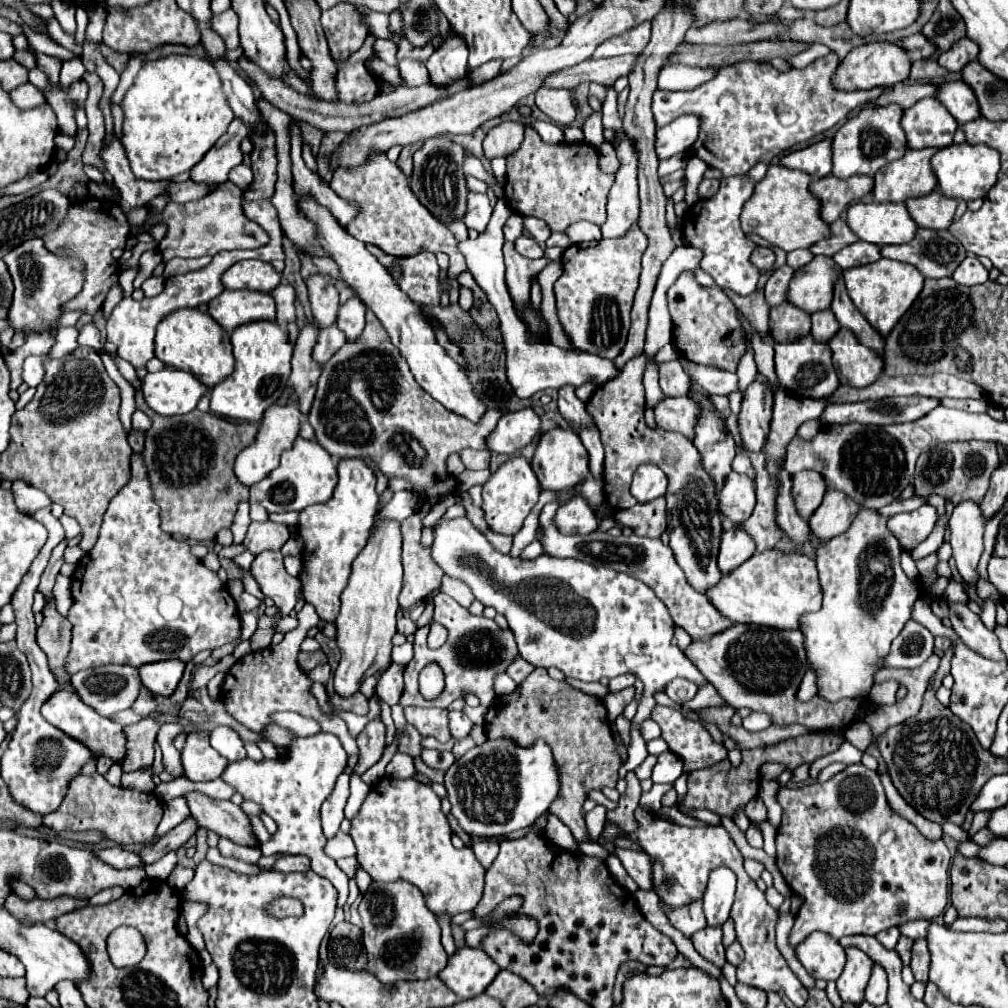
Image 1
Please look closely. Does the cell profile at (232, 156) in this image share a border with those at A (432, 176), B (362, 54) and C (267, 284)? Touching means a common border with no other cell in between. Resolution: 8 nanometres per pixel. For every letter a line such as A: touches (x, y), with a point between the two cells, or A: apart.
A: apart
B: apart
C: apart

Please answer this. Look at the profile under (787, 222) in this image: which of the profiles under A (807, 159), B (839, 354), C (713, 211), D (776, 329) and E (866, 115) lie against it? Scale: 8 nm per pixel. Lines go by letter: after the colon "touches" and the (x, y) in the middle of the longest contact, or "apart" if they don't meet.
A: touches (796, 169)
B: apart
C: touches (749, 198)
D: apart
E: apart

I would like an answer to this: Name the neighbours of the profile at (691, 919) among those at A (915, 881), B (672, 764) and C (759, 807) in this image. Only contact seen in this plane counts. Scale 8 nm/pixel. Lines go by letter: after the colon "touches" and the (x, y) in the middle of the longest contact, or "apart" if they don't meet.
A: apart
B: apart
C: apart

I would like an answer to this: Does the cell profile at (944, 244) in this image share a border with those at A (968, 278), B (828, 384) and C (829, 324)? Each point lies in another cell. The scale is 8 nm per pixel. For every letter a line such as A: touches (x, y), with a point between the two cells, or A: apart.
A: touches (959, 264)
B: apart
C: apart

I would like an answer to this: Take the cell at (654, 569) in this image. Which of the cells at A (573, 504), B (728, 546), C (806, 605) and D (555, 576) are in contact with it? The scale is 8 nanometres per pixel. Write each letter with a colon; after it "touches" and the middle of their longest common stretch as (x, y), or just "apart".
A: touches (564, 533)
B: apart
C: touches (717, 609)
D: touches (620, 572)

